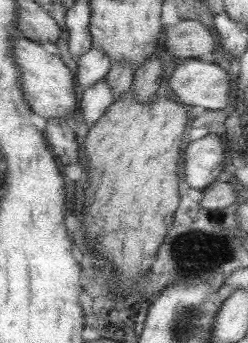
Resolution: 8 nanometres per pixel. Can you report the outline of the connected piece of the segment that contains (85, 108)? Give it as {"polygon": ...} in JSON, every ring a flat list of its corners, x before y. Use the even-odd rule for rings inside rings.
{"polygon":[[99,80,96,84,87,85,78,90,78,108,83,124,90,127,102,115,103,112,114,102,112,93,107,87,105,80]]}

